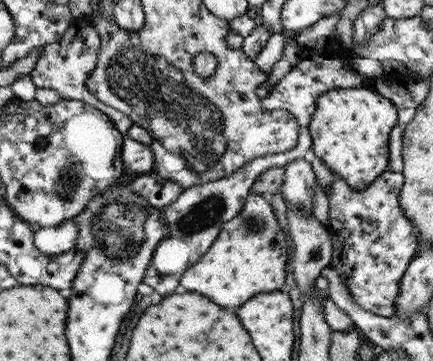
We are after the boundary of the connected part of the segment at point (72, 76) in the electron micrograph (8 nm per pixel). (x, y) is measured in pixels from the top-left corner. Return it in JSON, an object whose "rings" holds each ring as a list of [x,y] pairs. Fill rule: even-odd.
{"rings":[[[76,18],[72,21],[72,24],[67,27],[62,39],[59,39],[56,43],[39,47],[39,59],[34,69],[29,73],[30,80],[34,83],[36,88],[55,90],[56,93],[60,94],[62,99],[83,101],[84,103],[88,103],[88,105],[92,105],[92,107],[99,108],[104,114],[110,116],[116,128],[123,132],[123,136],[126,137],[128,129],[130,129],[133,124],[132,118],[102,103],[86,88],[86,81],[89,79],[88,77],[90,77],[89,73],[92,73],[94,67],[96,67],[100,46],[101,37],[90,20],[86,18]]]}

